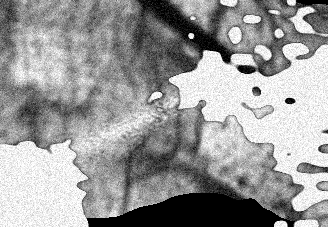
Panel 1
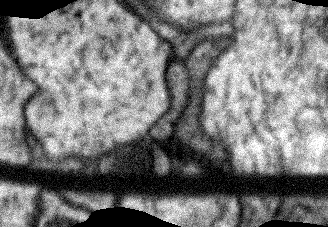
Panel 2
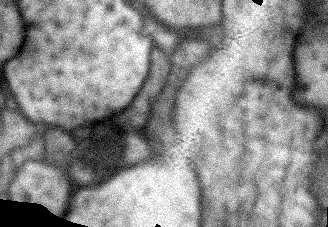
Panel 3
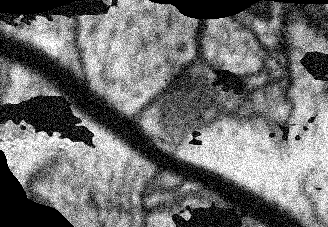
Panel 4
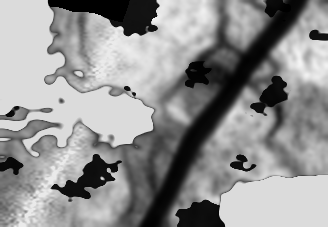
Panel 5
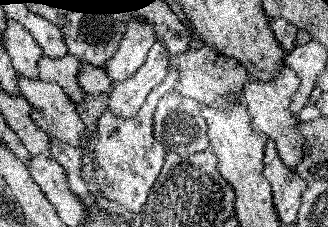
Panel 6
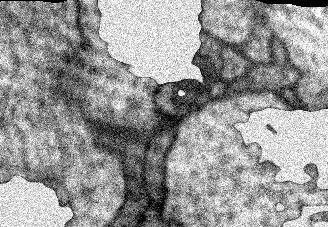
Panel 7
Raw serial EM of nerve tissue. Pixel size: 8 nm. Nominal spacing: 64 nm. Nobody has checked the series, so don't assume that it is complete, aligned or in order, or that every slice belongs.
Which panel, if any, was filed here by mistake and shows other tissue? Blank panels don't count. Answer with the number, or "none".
6

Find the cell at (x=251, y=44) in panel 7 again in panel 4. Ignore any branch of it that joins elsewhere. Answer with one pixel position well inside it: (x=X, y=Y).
(x=253, y=82)

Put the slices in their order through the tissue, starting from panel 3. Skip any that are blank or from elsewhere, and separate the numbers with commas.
3, 1, 4, 2, 5, 7

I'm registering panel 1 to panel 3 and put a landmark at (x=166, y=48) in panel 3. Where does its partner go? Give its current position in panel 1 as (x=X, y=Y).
(x=184, y=144)

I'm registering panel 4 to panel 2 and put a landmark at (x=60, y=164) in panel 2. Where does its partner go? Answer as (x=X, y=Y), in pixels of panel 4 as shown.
(x=258, y=115)

